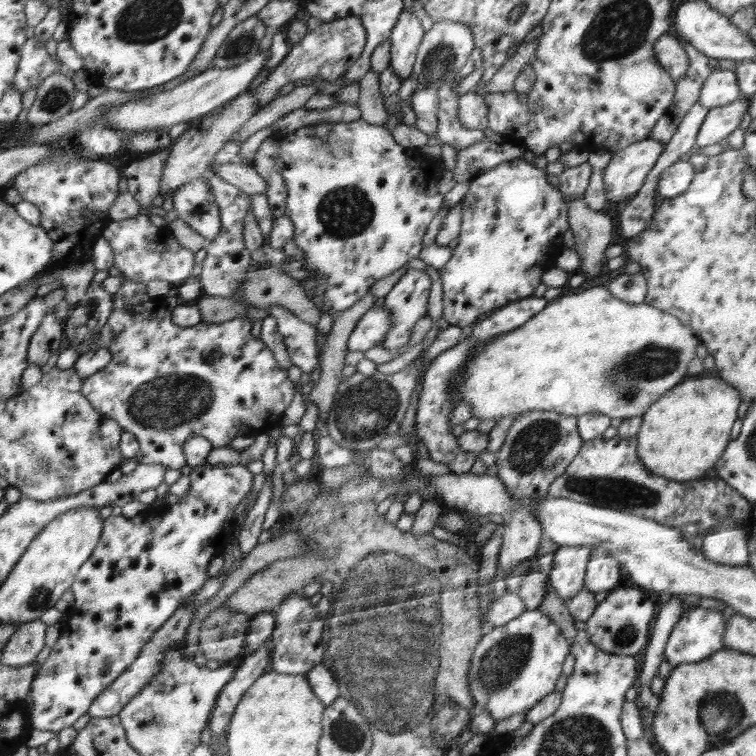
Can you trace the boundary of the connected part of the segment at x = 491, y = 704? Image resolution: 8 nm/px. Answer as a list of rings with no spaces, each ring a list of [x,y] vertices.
[[[539,608],[525,609],[509,623],[487,630],[476,645],[468,667],[467,682],[474,704],[480,711],[490,712],[495,722],[525,714],[554,692],[570,650],[564,640],[560,642],[558,624]]]

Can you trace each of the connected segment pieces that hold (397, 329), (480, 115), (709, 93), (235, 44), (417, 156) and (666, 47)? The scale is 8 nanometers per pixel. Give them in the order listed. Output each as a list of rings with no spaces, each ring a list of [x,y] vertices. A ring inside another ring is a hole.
[[[408,269],[384,297],[384,305],[393,313],[394,327],[382,344],[388,351],[398,351],[410,340],[416,322],[427,315],[432,282],[425,271]]]
[[[472,90],[458,98],[458,118],[464,128],[484,130],[489,127],[489,106],[485,96],[478,96]]]
[[[718,68],[704,81],[698,102],[714,109],[733,103],[738,98],[741,98],[741,88],[737,73],[735,70]]]
[[[250,16],[239,22],[226,36],[210,66],[213,69],[231,68],[252,59],[260,52],[266,28],[262,20],[256,16]]]
[[[361,118],[352,122],[342,120],[337,123],[319,122],[306,125],[280,140],[281,158],[277,163],[285,178],[285,184],[289,186],[289,207],[286,208],[285,215],[294,223],[293,241],[304,251],[305,267],[310,272],[310,276],[301,281],[302,289],[304,289],[306,296],[314,301],[320,314],[328,312],[331,318],[334,318],[336,313],[346,311],[347,308],[354,306],[358,299],[371,291],[375,282],[392,275],[411,258],[422,254],[422,248],[426,248],[426,236],[430,236],[430,224],[434,224],[434,220],[438,220],[438,212],[442,212],[442,202],[446,196],[446,192],[442,192],[442,184],[438,184],[441,162],[426,156],[420,148],[402,148],[400,144],[396,144],[392,134],[384,126],[368,124]]]
[[[673,35],[661,36],[654,51],[661,67],[668,70],[676,82],[684,78],[686,71],[689,71],[689,57],[678,38]]]

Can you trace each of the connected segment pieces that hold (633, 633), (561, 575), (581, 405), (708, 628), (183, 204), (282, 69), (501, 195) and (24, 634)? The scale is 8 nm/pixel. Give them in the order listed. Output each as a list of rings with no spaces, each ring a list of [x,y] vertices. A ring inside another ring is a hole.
[[[618,586],[597,603],[592,616],[586,621],[585,631],[598,648],[620,656],[632,656],[646,646],[650,622],[654,620],[654,602],[648,600],[646,590],[638,586]]]
[[[584,546],[558,547],[548,580],[558,596],[574,598],[584,586],[589,558],[594,551]]]
[[[602,285],[593,286],[577,294],[558,296],[552,300],[545,310],[534,315],[529,322],[521,327],[514,328],[513,331],[498,335],[497,338],[490,339],[490,342],[482,344],[475,348],[473,354],[469,356],[469,362],[466,363],[466,372],[462,372],[458,380],[454,380],[454,398],[460,405],[468,405],[472,408],[472,418],[479,418],[481,421],[495,420],[496,422],[505,419],[506,416],[522,415],[529,411],[555,411],[566,416],[582,416],[589,413],[604,414],[610,419],[616,418],[634,418],[645,414],[664,392],[671,391],[684,376],[686,376],[686,366],[694,358],[694,350],[698,346],[696,336],[692,334],[692,328],[689,325],[682,324],[678,317],[670,313],[662,312],[653,305],[646,304],[628,304],[610,294],[607,287]]]
[[[694,607],[688,609],[676,622],[665,646],[665,659],[670,666],[697,663],[725,648],[725,634],[729,626],[726,613],[712,608]]]
[[[198,178],[184,183],[176,190],[173,209],[192,230],[208,242],[217,238],[221,227],[221,212],[207,178]]]
[[[358,17],[323,22],[319,27],[307,31],[306,36],[289,50],[284,60],[273,68],[266,80],[256,88],[256,100],[258,100],[260,108],[267,106],[270,100],[276,99],[278,92],[286,84],[294,83],[298,78],[312,79],[320,74],[324,82],[335,84],[335,81],[341,79],[346,70],[350,70],[357,63],[361,53],[365,51],[366,42],[368,42],[368,33],[364,21]]]
[[[526,159],[508,160],[500,164],[498,167],[491,168],[486,171],[485,175],[477,176],[476,179],[470,181],[470,187],[466,191],[464,199],[459,203],[462,206],[462,224],[458,237],[458,244],[451,254],[450,260],[440,269],[440,279],[442,279],[443,288],[443,318],[450,324],[460,326],[468,326],[474,324],[483,312],[492,310],[492,308],[504,307],[508,303],[512,303],[518,299],[524,299],[533,294],[535,288],[543,282],[545,272],[554,267],[557,257],[564,249],[564,232],[569,229],[569,206],[562,199],[563,195],[555,186],[548,184],[546,176],[542,170],[538,170],[536,166],[532,166],[532,162]]]
[[[41,619],[20,626],[20,629],[12,635],[10,643],[6,645],[1,663],[6,666],[34,664],[42,650],[46,648],[46,636],[48,624]]]

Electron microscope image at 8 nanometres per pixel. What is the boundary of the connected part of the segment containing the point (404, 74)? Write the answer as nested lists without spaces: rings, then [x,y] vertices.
[[[411,8],[401,12],[392,34],[389,36],[391,44],[391,62],[389,67],[398,74],[398,78],[408,80],[413,74],[413,67],[417,63],[417,52],[425,38],[420,20],[416,18]]]

